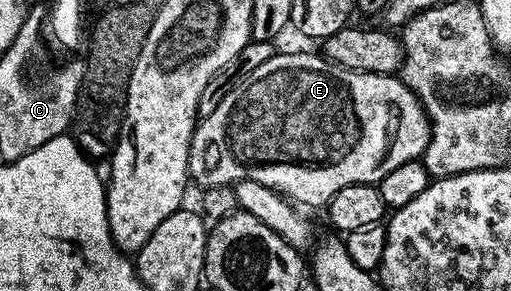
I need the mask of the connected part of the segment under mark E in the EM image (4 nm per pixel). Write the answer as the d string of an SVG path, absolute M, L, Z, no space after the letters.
M276 52L274 57L265 59L265 63L261 63L261 67L257 67L245 77L240 77L229 91L229 95L225 95L225 99L221 99L221 107L216 107L213 110L213 115L202 118L196 124L195 133L191 136L189 163L187 164L187 172L194 184L196 181L199 187L212 189L218 185L234 187L242 181L252 181L274 189L275 192L283 194L292 202L298 203L297 201L300 201L303 205L325 207L333 199L333 195L337 195L337 191L341 191L341 187L349 187L357 183L375 185L381 179L385 179L385 175L389 175L389 171L401 167L401 163L418 161L422 158L425 147L431 138L431 123L427 120L427 112L415 97L414 91L403 80L398 76L386 73L358 73L342 69L341 66L334 65L318 52L315 53Z

